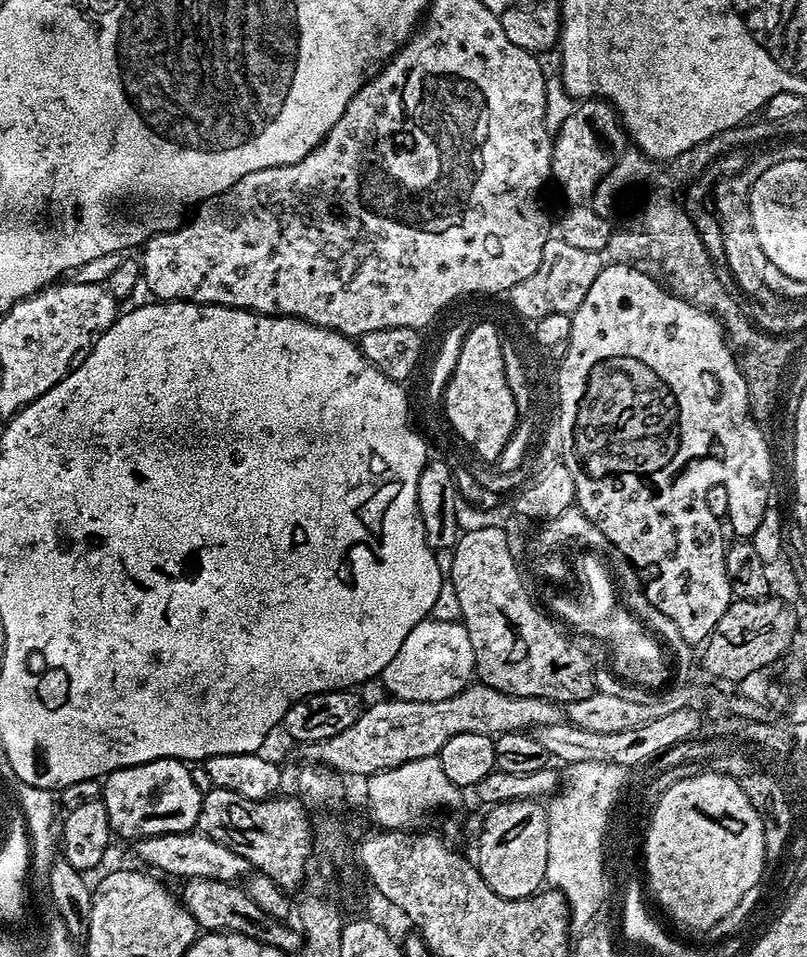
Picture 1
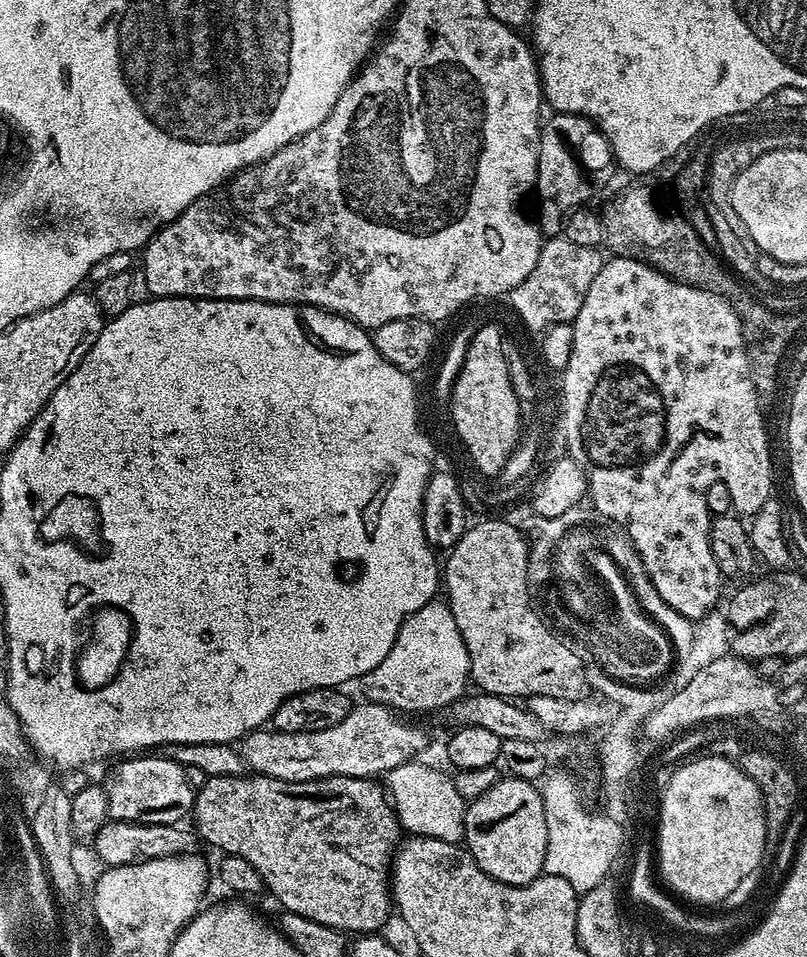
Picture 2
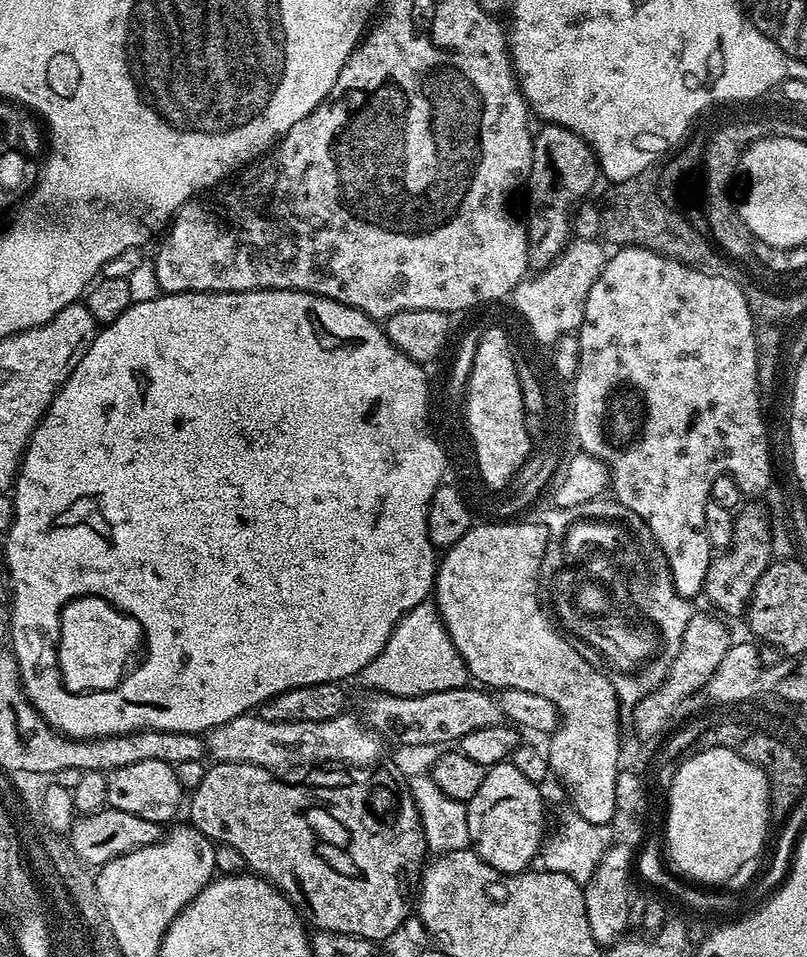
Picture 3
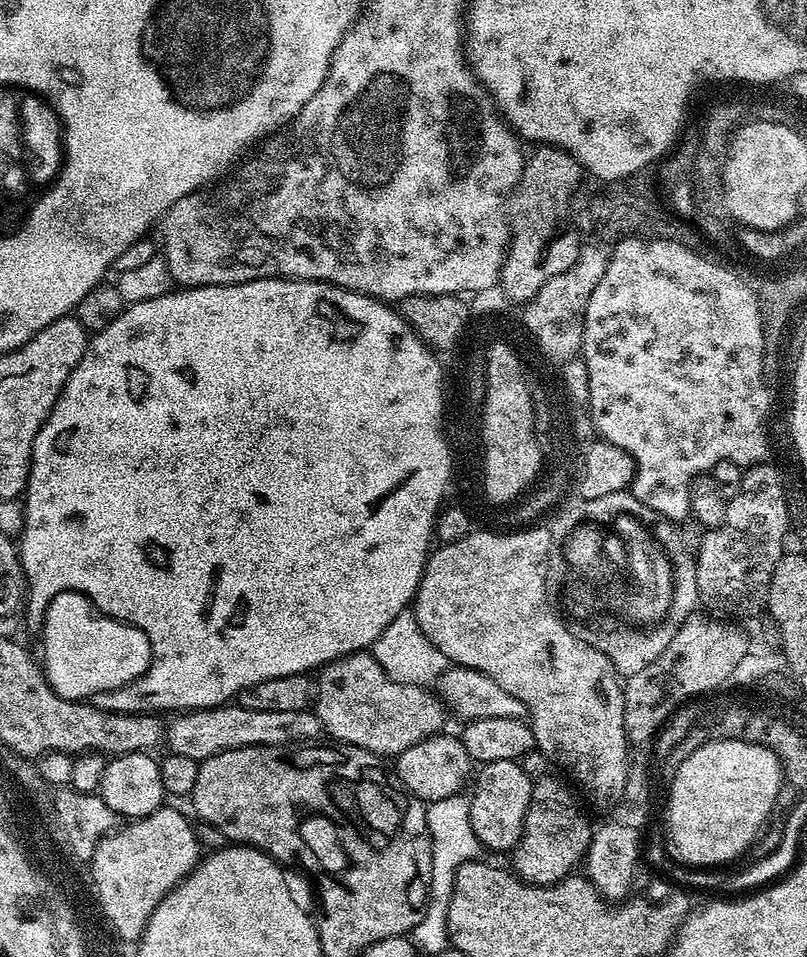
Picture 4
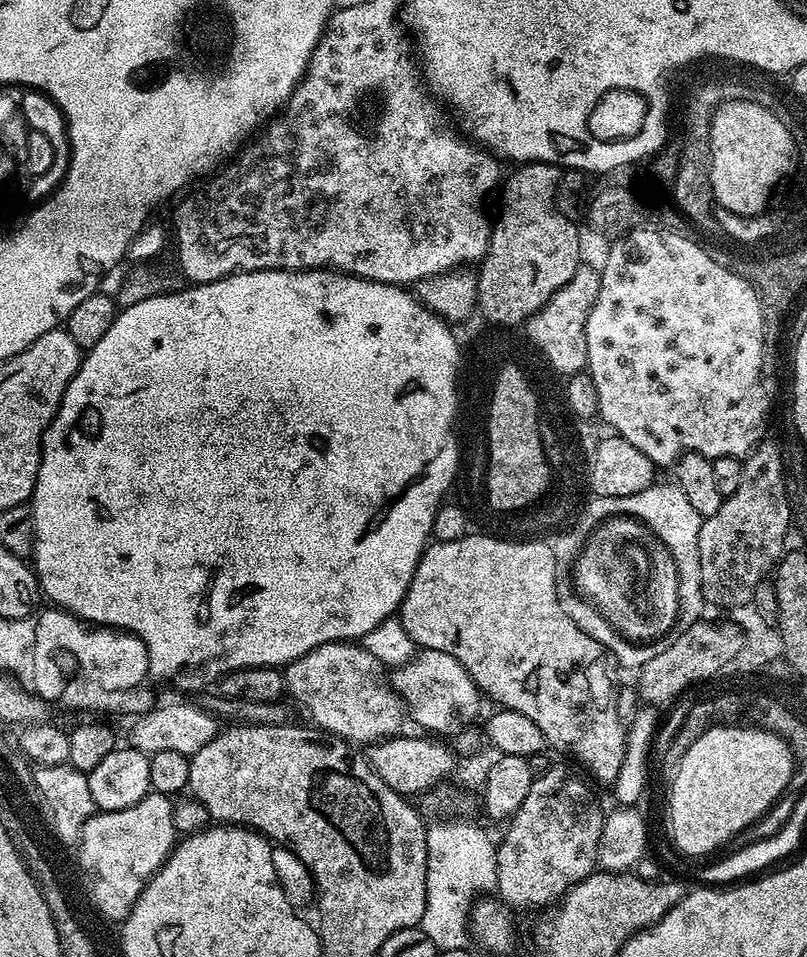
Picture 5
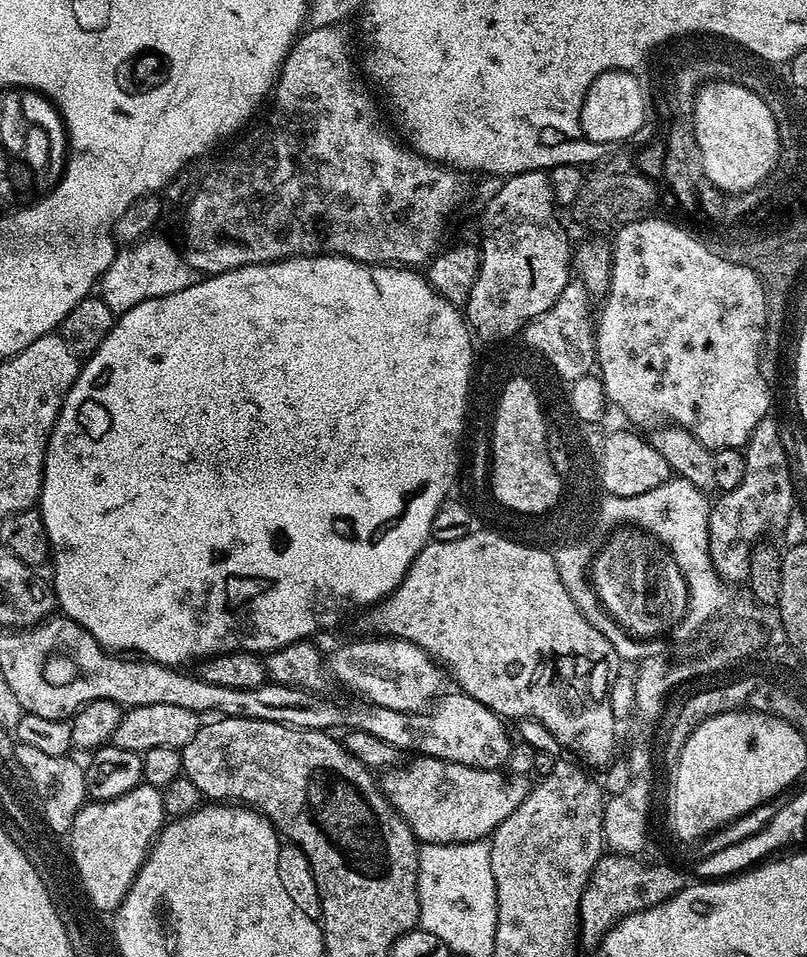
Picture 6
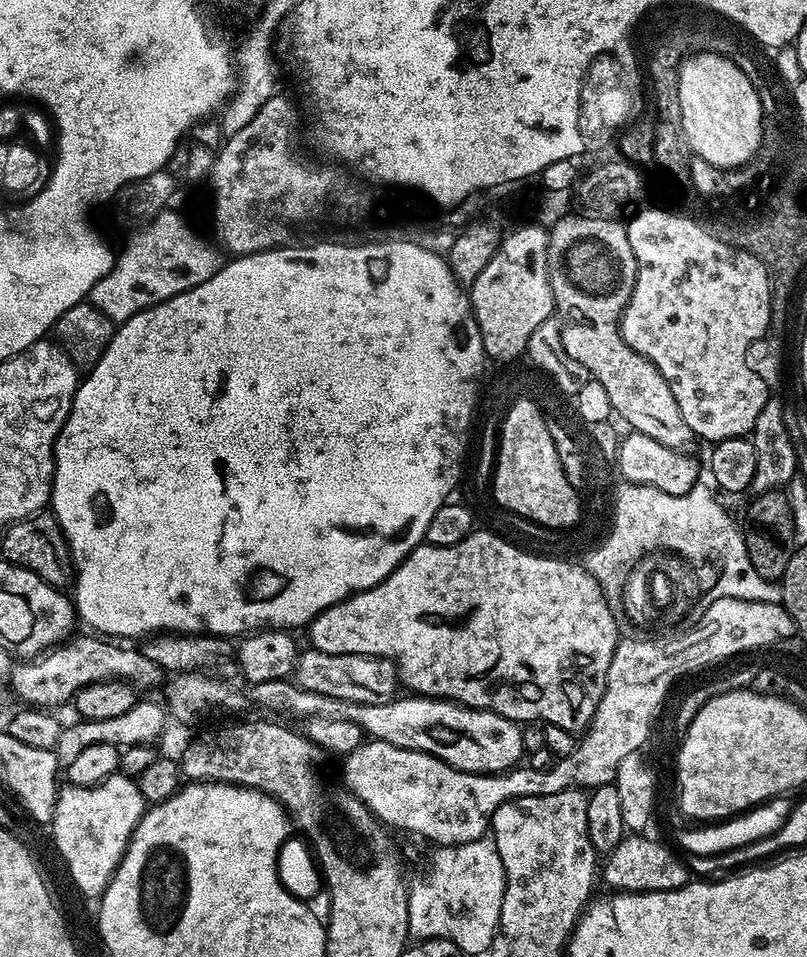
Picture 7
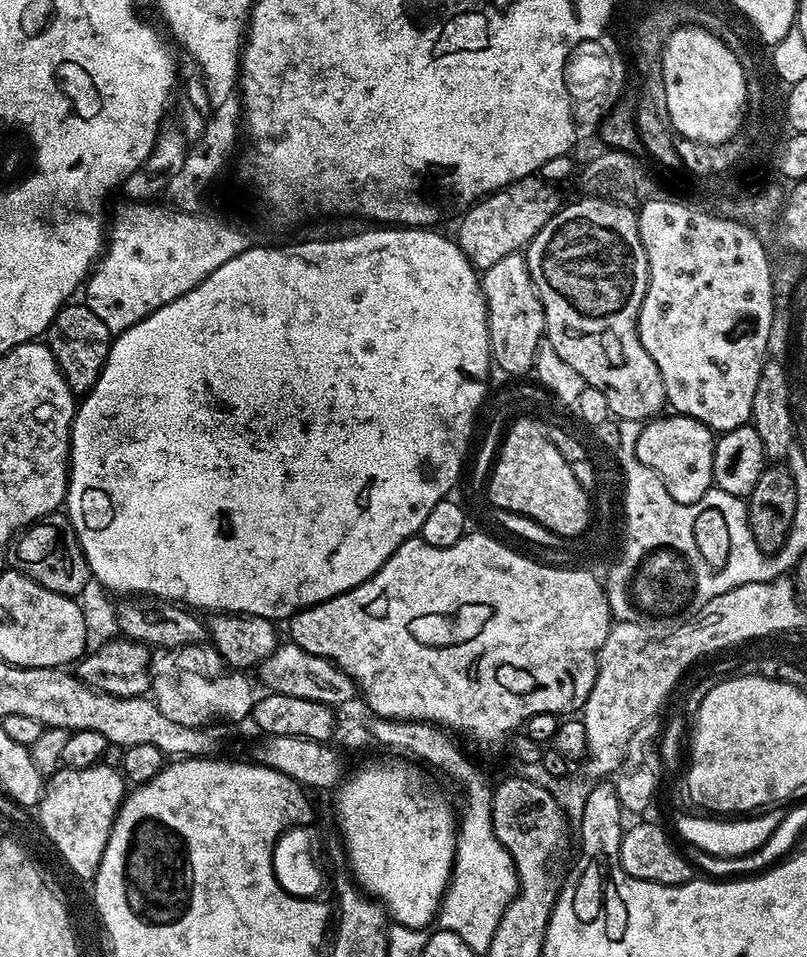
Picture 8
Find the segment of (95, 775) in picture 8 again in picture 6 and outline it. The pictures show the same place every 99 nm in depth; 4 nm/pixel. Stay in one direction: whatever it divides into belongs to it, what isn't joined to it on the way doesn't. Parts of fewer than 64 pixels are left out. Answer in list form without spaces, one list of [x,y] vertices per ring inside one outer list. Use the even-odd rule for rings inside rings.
[[[141,782],[134,790],[118,798],[92,800],[80,807],[72,822],[72,828],[66,834],[66,840],[72,847],[72,864],[81,872],[83,880],[88,884],[89,894],[97,902],[109,907],[122,903],[165,823],[166,813],[162,806],[162,791],[154,784]]]

